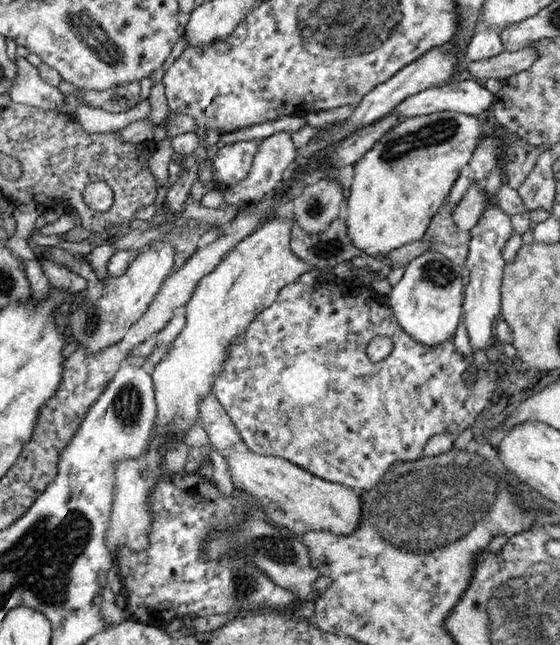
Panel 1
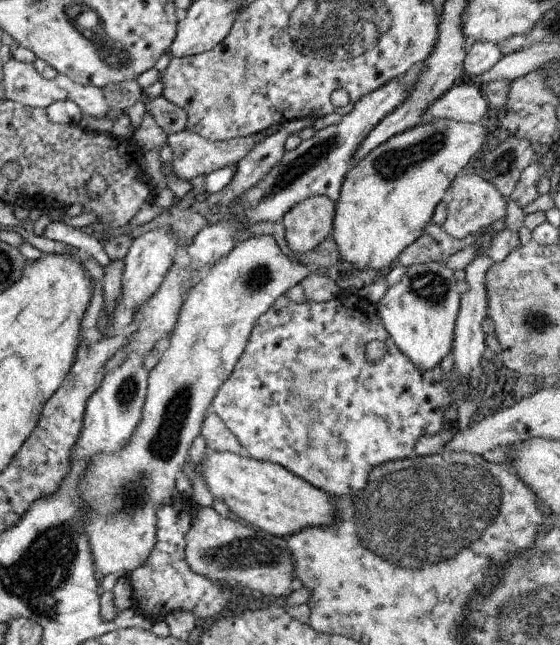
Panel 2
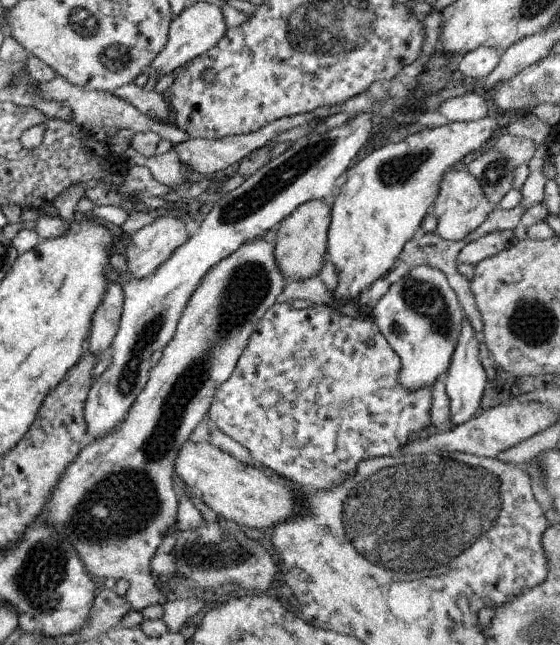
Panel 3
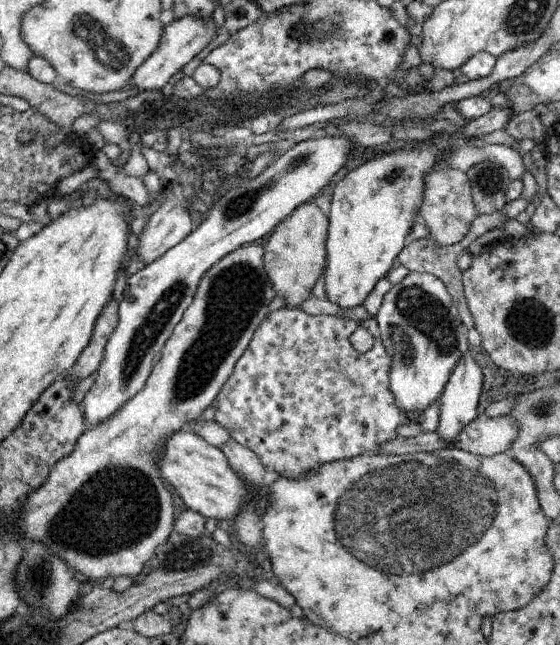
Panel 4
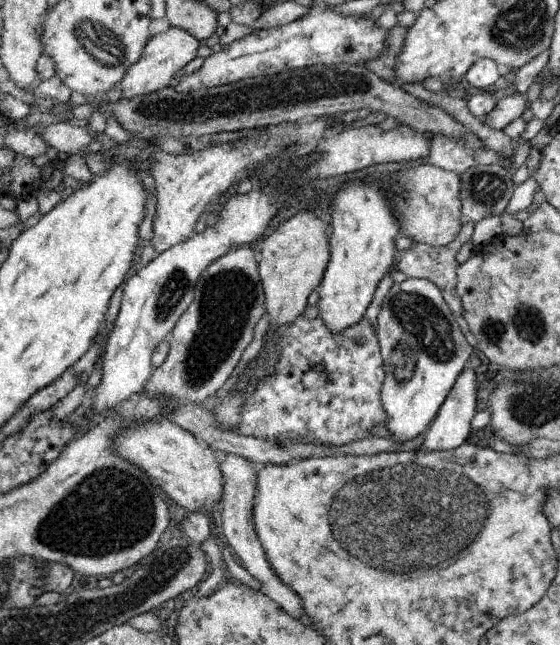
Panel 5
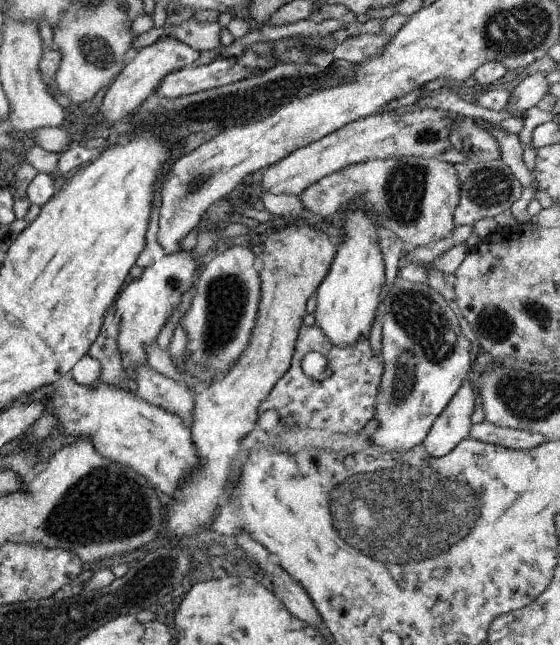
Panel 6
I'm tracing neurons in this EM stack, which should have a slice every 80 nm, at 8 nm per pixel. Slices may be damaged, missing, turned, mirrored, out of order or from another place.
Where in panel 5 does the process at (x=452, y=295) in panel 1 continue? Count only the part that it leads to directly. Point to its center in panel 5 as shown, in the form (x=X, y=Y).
(x=423, y=352)

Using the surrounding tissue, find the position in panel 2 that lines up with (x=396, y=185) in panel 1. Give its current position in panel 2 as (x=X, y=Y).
(x=394, y=190)

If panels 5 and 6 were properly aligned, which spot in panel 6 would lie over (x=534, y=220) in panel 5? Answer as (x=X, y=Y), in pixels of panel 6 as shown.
(x=538, y=215)

